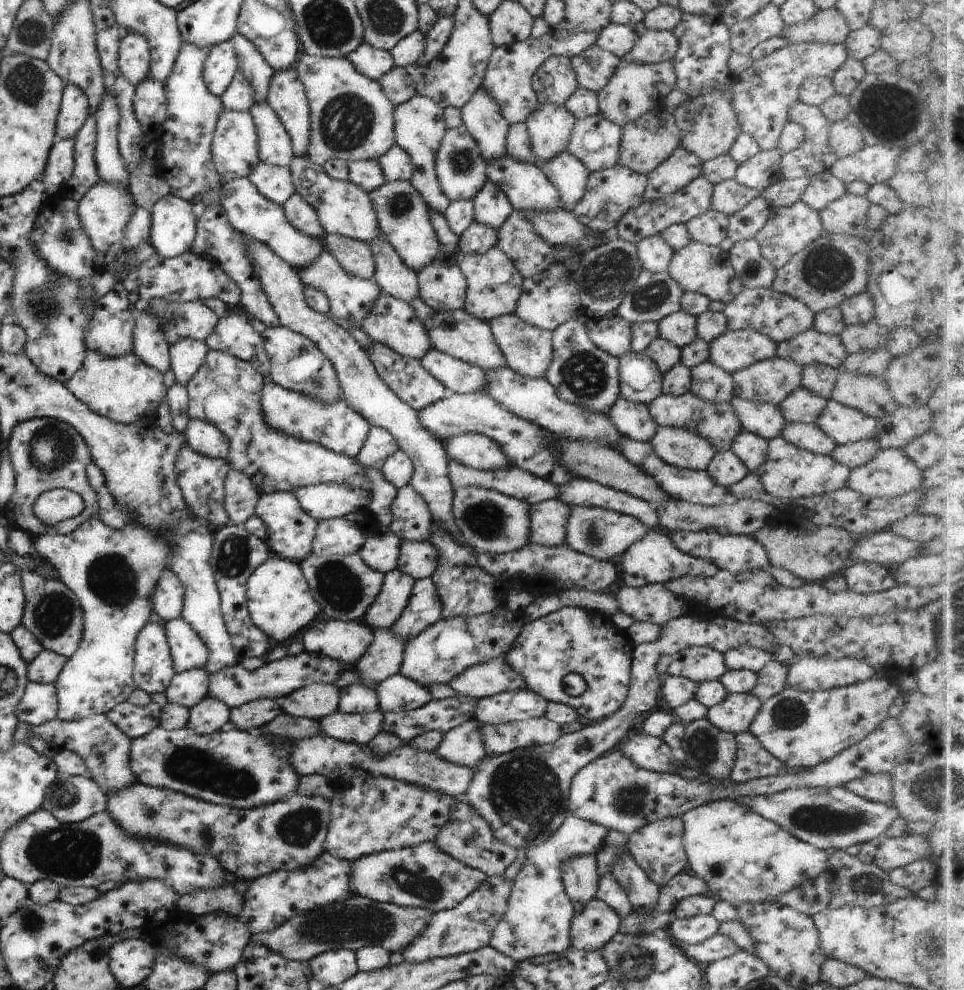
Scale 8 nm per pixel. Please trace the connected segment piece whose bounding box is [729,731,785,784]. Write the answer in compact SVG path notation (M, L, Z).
M747 731L734 735L734 739L736 749L729 780L739 784L785 773L784 764L771 756Z

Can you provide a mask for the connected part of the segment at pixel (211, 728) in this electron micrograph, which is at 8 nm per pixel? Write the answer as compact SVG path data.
M207 696L188 709L187 724L184 728L198 736L205 736L220 731L221 726L228 722L228 717L227 706Z

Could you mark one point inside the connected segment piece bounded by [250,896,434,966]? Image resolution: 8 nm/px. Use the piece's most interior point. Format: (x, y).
(355, 922)

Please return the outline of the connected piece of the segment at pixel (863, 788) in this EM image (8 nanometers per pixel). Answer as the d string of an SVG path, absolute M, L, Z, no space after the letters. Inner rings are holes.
M863 773L859 778L845 781L842 787L865 800L892 806L890 776L887 773Z

